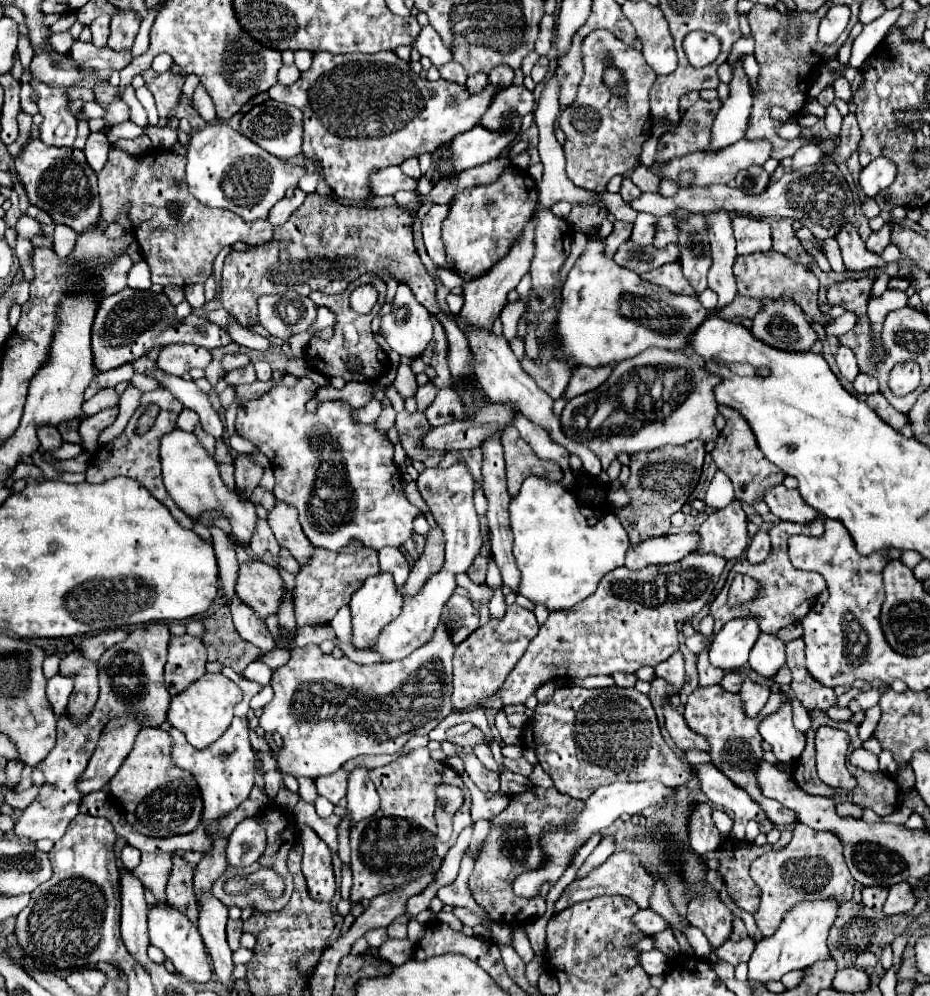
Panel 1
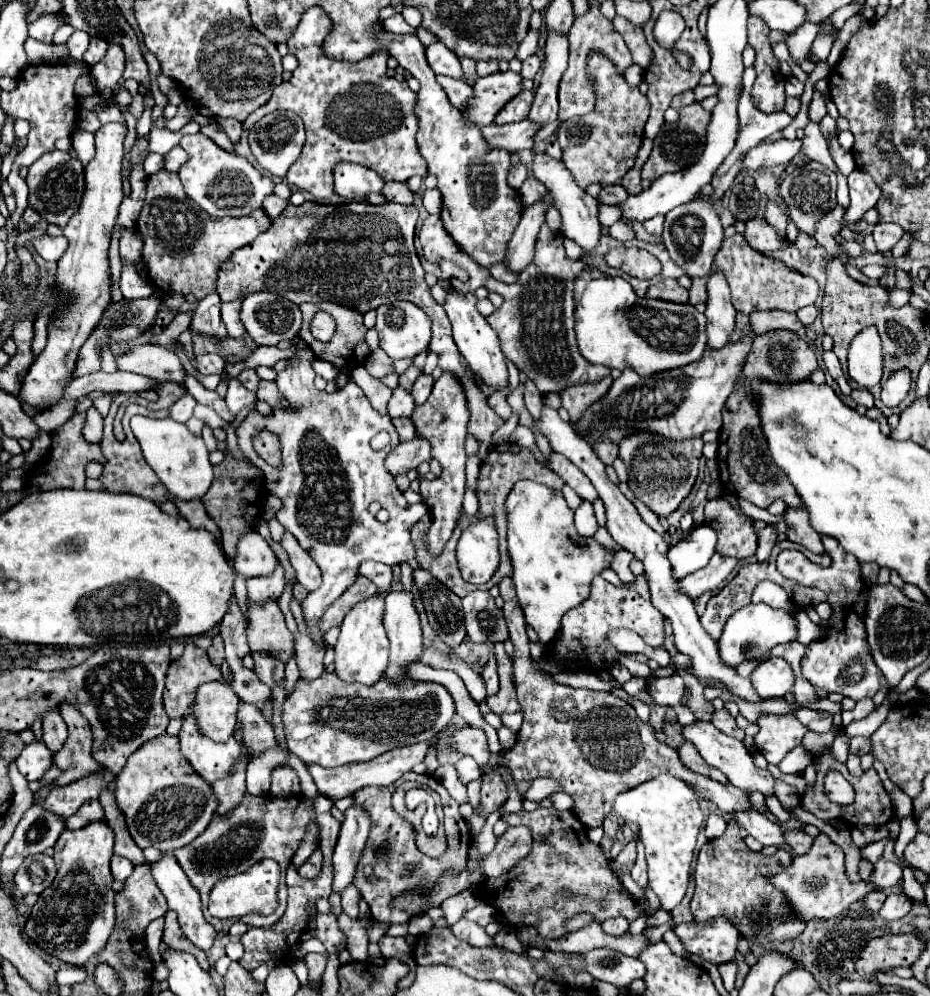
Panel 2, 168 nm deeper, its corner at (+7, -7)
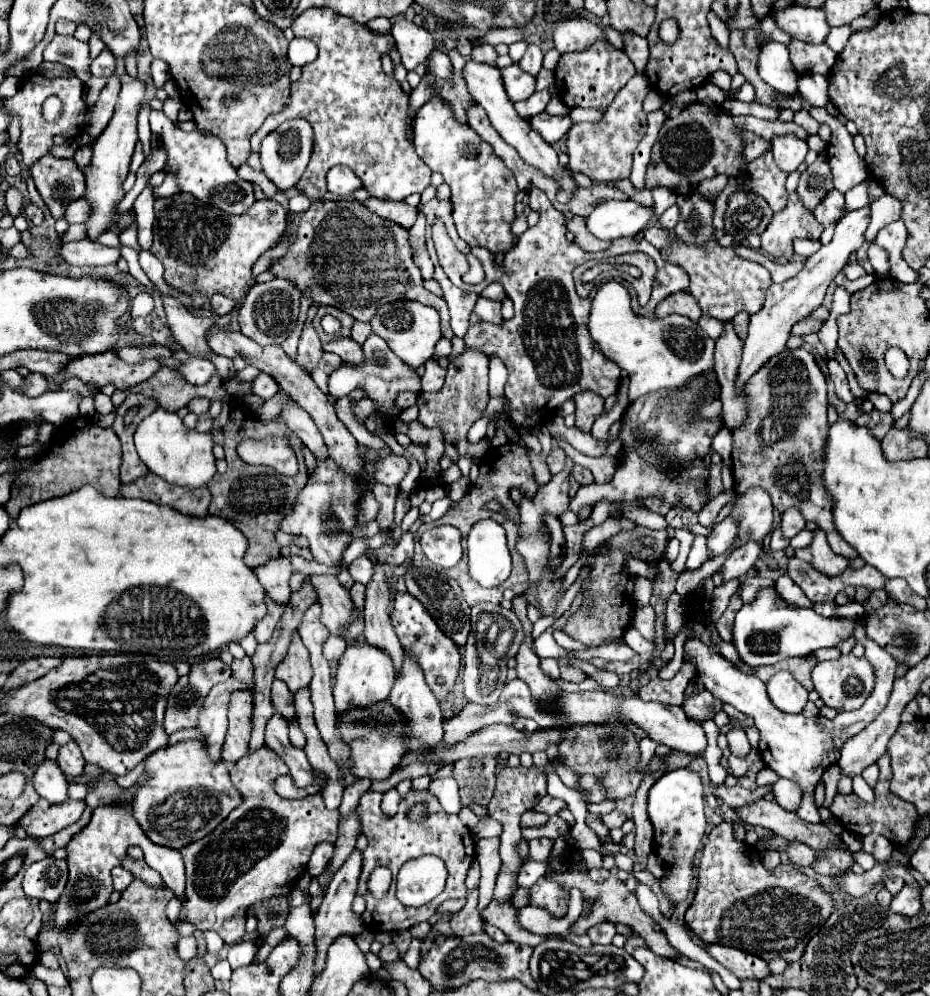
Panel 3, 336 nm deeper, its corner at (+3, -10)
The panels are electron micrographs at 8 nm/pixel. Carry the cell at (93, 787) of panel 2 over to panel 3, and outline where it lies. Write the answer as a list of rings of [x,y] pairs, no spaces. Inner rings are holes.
[[[40,798],[20,820],[20,826],[36,838],[46,838],[58,830],[80,820],[86,808],[86,800],[64,800],[62,804],[48,804]]]

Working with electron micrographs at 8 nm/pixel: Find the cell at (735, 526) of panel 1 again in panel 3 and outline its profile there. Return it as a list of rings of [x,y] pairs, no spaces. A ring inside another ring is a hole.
[[[750,488],[740,496],[728,514],[738,522],[738,536],[732,546],[742,548],[748,542],[764,544],[764,538],[772,530],[772,512],[772,502],[762,488]]]

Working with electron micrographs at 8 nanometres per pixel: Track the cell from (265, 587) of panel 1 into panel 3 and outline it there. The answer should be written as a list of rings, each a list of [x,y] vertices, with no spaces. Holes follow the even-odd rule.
[[[298,632],[292,634],[288,654],[282,658],[282,662],[276,666],[276,678],[288,684],[292,692],[298,688],[304,688],[312,680],[312,666],[310,666],[310,656],[308,650],[304,648]]]

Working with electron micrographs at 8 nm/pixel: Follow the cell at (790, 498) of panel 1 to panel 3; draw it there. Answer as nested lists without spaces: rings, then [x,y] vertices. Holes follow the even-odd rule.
[[[816,528],[812,542],[806,548],[798,548],[794,554],[798,558],[804,558],[808,562],[812,562],[820,572],[828,574],[828,576],[836,576],[840,572],[844,572],[844,568],[848,566],[848,560],[844,556],[838,556],[832,552],[832,548],[826,542],[826,536],[820,528]]]

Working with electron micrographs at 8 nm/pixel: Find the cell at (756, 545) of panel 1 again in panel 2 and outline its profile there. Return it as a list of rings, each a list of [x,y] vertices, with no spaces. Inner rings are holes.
[[[766,525],[764,529],[758,531],[758,551],[756,551],[758,561],[768,561],[776,541],[778,541],[778,533],[772,525]]]

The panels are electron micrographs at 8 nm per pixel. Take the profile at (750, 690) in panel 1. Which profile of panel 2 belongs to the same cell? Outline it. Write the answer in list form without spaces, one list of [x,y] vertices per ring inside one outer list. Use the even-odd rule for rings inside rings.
[[[722,709],[722,711],[716,711],[714,715],[712,715],[712,723],[716,725],[716,729],[720,729],[722,733],[728,733],[728,735],[732,735],[732,737],[736,737],[736,739],[744,739],[744,731],[742,729],[738,729],[738,725],[736,725],[736,721],[734,721],[734,717],[726,711],[726,709]]]

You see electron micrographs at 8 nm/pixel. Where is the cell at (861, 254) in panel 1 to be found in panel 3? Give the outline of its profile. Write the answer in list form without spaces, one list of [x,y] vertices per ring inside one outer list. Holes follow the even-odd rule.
[[[832,190],[828,192],[828,196],[822,200],[822,204],[818,204],[816,212],[814,212],[814,218],[824,226],[832,226],[836,224],[842,216],[844,216],[844,210],[846,210],[846,204],[844,204],[844,194],[838,192],[838,190]]]

